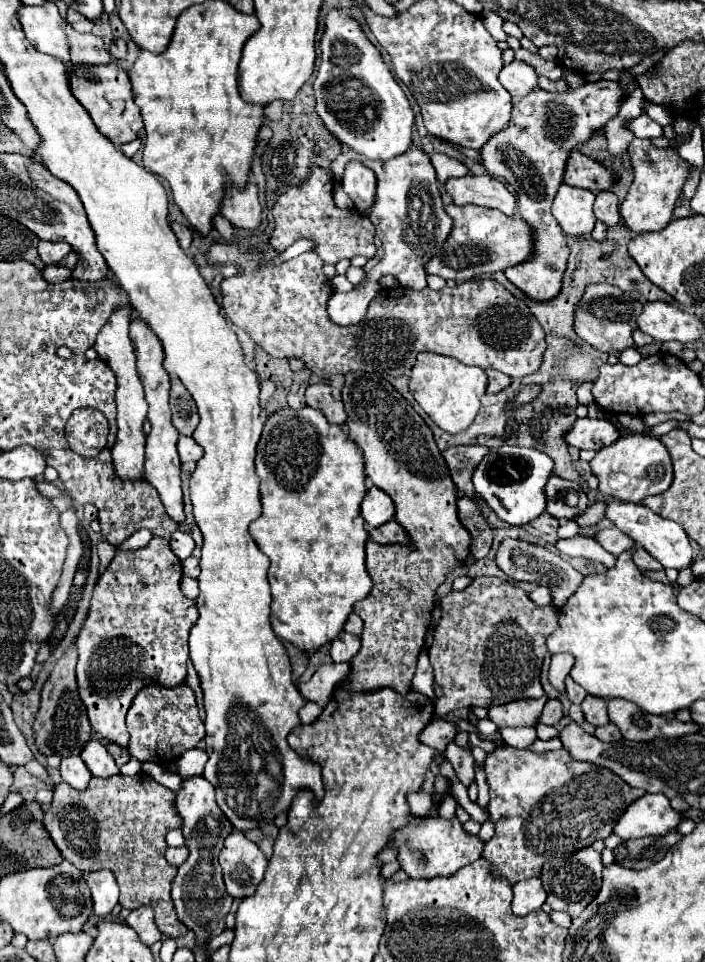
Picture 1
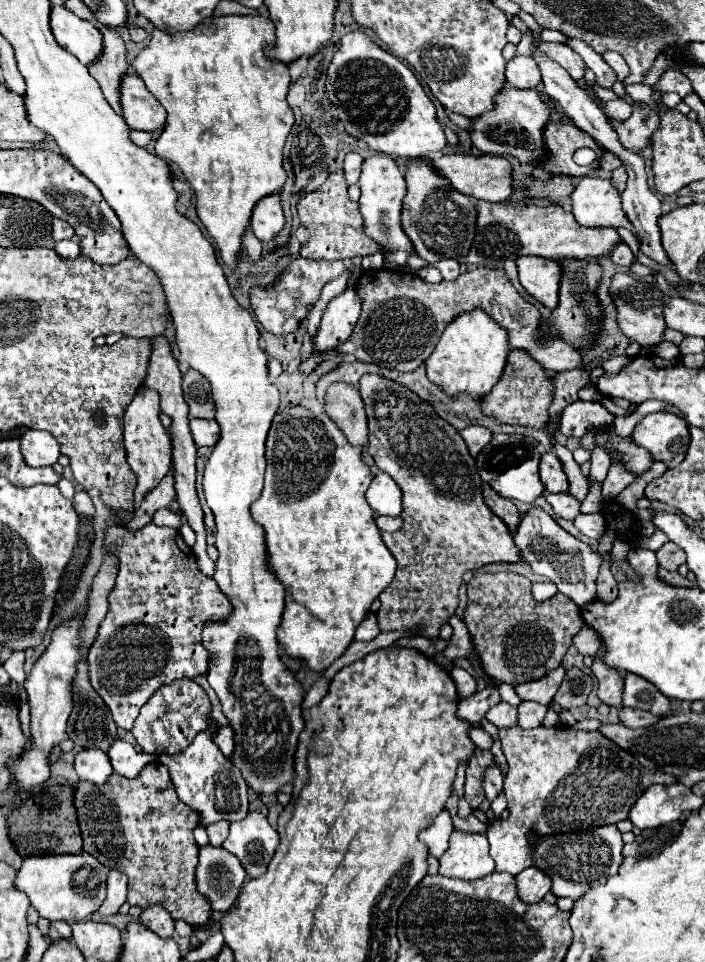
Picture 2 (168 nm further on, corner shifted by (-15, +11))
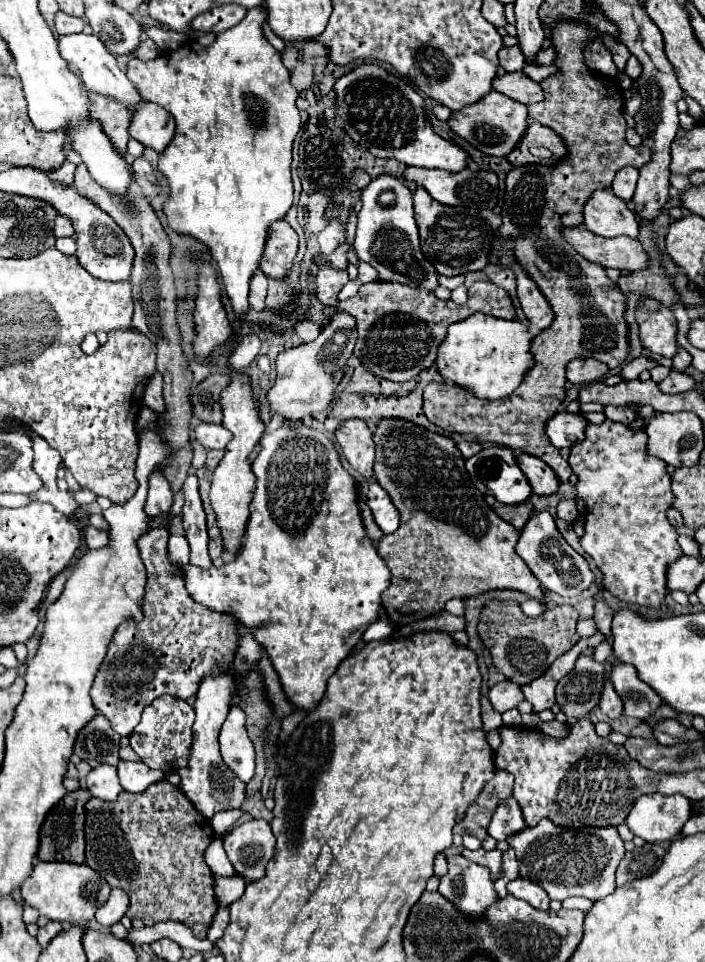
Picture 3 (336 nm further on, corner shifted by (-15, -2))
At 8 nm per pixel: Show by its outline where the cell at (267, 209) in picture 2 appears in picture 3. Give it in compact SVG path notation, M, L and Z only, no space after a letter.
M275 221L271 225L271 237L267 239L267 249L263 253L261 271L271 279L285 279L293 267L293 257L297 253L297 233L287 221Z

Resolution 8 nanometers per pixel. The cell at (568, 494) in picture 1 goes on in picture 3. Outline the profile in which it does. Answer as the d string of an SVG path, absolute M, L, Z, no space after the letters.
M519 453L517 461L519 461L521 471L527 475L535 495L547 497L547 495L557 493L559 479L557 479L557 475L553 473L553 469L549 465L545 465L539 457L533 457L533 455L527 455L527 453Z

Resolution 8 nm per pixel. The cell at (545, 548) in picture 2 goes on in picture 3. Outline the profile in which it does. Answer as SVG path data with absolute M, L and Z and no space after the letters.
M547 511L535 513L529 517L525 527L521 529L521 537L515 547L517 555L529 565L531 573L541 581L547 591L553 591L565 599L581 595L595 583L595 573L591 571L587 559L579 555L557 531L553 517Z

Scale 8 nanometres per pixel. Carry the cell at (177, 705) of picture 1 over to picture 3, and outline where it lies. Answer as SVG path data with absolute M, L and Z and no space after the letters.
M171 695L157 697L151 705L143 709L143 717L135 727L133 735L129 737L131 747L141 757L141 761L151 769L161 769L165 773L177 771L189 759L191 741L193 741L193 731L191 731L193 719L195 719L195 711L187 701Z

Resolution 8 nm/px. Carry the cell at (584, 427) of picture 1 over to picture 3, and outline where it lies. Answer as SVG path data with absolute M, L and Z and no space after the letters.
M563 411L563 413L557 413L547 423L547 435L557 449L563 449L583 441L587 425L589 421L583 415L573 415L569 411Z

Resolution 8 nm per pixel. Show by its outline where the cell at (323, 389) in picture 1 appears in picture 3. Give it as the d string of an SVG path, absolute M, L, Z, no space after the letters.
M361 419L343 421L343 425L335 431L335 439L341 445L345 459L361 477L373 477L373 459L375 445L373 433Z

